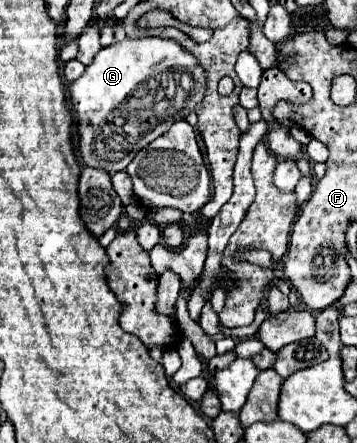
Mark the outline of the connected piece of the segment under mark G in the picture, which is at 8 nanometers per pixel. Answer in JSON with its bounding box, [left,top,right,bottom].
[68,37,206,175]

